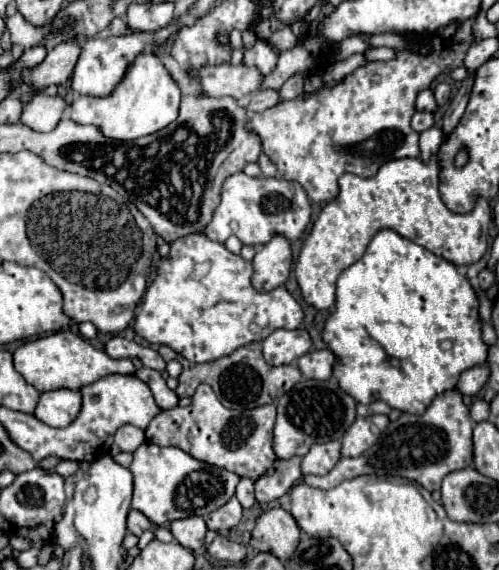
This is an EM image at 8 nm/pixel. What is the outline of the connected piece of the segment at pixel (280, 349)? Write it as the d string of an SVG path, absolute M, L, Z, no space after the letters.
M305 328L297 330L275 330L263 340L263 358L269 366L293 364L299 356L307 354L311 348L311 338Z

